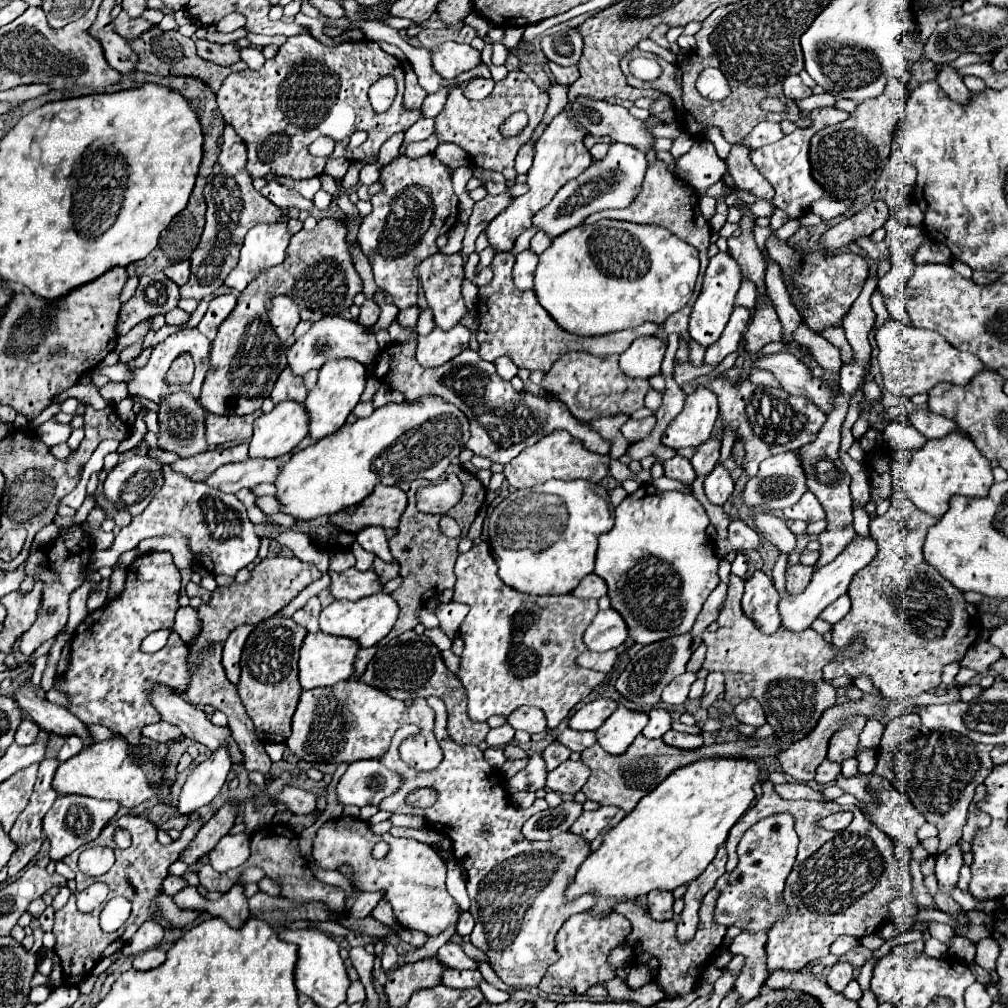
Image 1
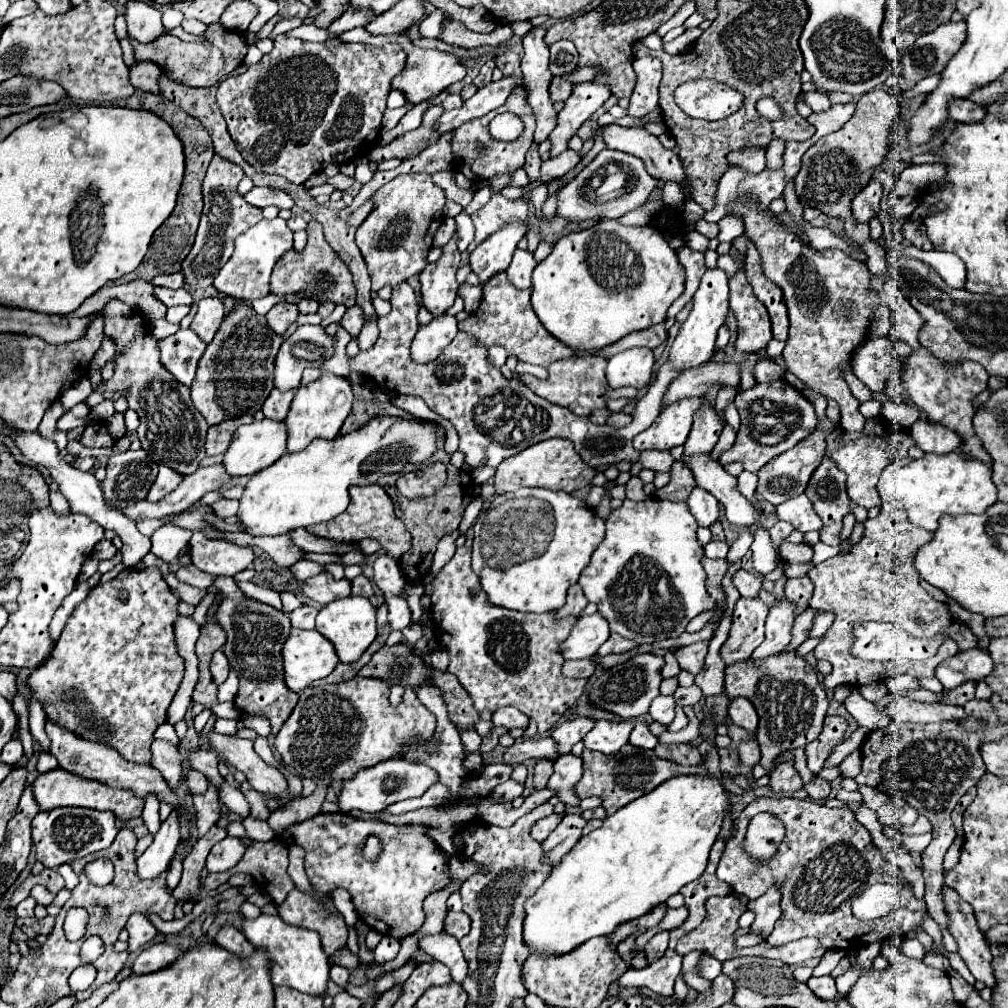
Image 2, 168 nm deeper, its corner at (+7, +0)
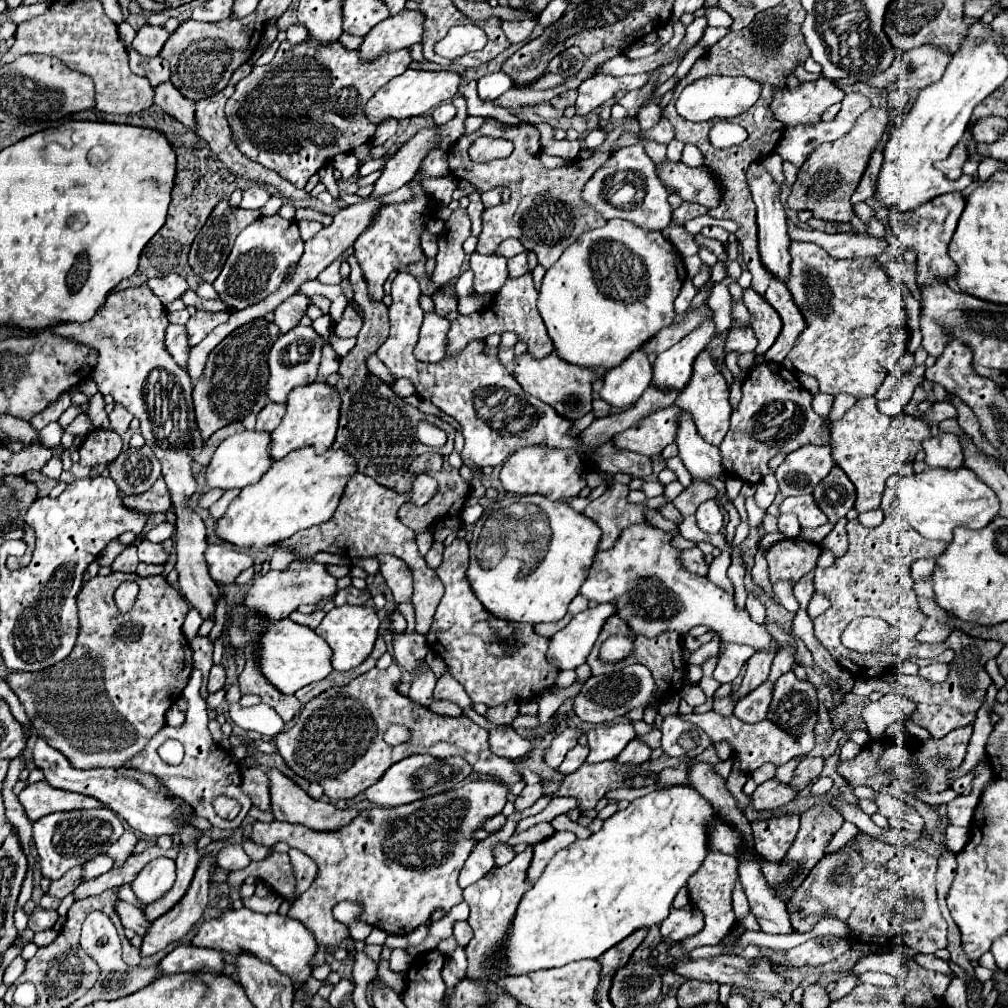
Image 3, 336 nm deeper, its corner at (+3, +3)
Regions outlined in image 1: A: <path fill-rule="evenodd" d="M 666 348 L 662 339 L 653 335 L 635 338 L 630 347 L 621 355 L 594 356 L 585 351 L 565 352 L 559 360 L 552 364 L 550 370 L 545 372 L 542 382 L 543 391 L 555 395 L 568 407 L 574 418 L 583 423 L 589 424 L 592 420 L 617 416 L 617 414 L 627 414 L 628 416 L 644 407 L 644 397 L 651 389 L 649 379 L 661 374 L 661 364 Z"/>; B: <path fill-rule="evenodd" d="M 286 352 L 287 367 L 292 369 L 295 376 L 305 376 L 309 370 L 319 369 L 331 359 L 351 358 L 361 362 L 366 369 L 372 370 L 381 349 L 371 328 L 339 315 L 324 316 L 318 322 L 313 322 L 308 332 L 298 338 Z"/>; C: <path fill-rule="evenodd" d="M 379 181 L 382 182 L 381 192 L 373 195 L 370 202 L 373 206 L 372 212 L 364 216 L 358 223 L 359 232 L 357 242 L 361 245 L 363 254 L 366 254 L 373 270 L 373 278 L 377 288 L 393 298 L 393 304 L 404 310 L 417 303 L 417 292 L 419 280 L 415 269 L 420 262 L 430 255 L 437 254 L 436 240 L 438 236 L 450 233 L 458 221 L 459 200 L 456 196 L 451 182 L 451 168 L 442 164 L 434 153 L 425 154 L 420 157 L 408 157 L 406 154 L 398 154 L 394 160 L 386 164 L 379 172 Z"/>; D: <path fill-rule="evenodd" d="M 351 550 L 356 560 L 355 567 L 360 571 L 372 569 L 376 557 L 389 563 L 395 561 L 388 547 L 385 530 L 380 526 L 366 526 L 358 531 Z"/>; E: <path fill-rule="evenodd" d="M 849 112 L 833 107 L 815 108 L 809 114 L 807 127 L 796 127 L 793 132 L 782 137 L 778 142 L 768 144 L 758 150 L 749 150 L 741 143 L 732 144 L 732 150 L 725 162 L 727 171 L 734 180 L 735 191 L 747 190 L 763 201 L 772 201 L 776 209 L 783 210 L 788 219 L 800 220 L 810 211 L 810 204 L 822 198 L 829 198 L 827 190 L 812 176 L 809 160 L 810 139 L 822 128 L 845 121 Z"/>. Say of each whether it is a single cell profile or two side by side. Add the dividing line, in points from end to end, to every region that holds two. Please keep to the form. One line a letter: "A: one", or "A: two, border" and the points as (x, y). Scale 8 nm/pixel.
A: two, border (619, 355), (618, 364), (625, 373), (648, 379)
B: one
C: one
D: two, border (356, 541), (366, 549), (376, 556)
E: two, border (751, 150), (749, 154), (751, 162), (773, 190), (771, 200)

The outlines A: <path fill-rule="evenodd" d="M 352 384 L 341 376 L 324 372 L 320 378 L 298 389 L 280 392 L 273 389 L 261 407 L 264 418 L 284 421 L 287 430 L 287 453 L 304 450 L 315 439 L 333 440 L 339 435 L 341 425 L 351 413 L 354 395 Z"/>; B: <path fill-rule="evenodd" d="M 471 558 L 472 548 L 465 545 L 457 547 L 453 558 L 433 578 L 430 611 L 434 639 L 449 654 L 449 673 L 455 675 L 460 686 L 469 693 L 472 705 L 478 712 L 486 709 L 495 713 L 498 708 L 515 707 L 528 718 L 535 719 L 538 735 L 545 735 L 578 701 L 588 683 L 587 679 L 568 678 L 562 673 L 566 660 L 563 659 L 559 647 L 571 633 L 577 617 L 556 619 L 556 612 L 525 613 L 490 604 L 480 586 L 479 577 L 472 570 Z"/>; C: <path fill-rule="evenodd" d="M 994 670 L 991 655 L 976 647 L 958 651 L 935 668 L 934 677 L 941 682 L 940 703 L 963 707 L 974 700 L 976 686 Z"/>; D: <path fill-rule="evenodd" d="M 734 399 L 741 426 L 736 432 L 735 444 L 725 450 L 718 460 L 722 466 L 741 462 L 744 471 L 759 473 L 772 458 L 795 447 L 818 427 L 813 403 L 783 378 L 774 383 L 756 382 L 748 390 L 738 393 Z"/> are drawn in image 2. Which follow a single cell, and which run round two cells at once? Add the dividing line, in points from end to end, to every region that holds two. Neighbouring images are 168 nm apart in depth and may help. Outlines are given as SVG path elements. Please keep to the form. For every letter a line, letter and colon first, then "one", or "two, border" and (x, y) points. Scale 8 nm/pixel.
A: two, border (296, 389), (290, 405), (284, 421)
B: one
C: two, border (978, 682), (976, 680), (968, 680), (955, 687), (944, 689)
D: one

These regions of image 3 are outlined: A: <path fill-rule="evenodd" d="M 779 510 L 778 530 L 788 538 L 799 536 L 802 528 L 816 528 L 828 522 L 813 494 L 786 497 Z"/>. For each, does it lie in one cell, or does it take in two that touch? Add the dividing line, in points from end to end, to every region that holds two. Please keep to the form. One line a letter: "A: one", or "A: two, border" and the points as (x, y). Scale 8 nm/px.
A: two, border (780, 512), (791, 512), (798, 520), (801, 528)

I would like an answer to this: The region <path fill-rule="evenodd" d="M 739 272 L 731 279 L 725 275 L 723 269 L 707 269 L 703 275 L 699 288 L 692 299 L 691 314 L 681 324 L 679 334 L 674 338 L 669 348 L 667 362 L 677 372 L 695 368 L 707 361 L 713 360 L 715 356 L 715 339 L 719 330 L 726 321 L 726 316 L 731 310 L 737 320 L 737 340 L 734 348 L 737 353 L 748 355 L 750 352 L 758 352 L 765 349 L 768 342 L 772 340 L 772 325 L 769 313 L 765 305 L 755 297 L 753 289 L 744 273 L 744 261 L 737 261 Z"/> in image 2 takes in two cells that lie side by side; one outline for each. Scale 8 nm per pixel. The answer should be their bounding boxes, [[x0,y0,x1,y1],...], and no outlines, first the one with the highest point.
[[728,261,772,355],[667,269,729,372]]

